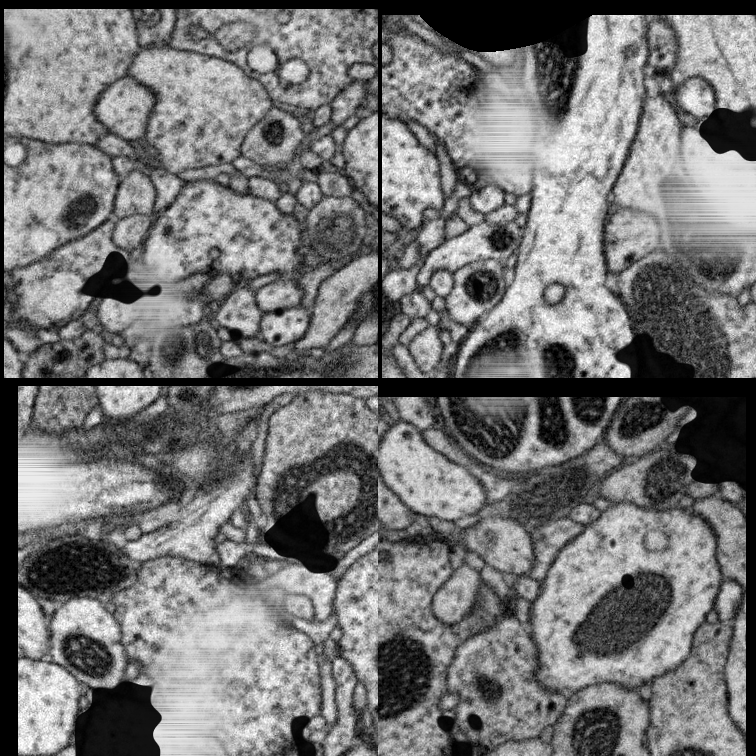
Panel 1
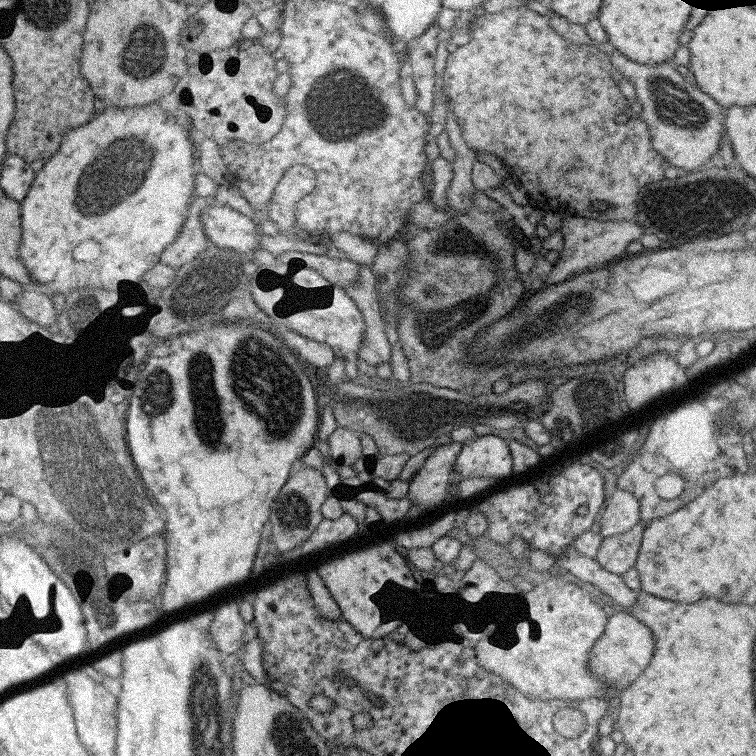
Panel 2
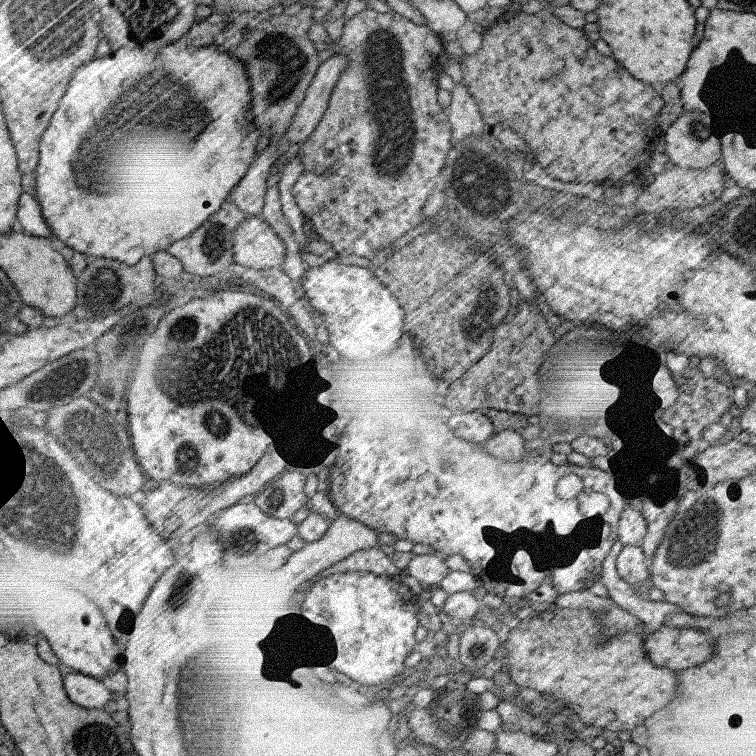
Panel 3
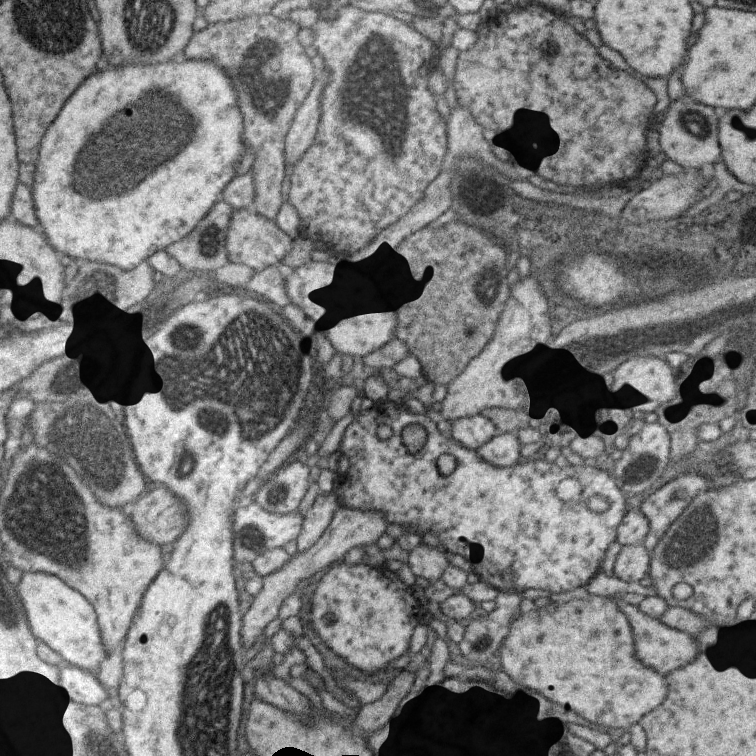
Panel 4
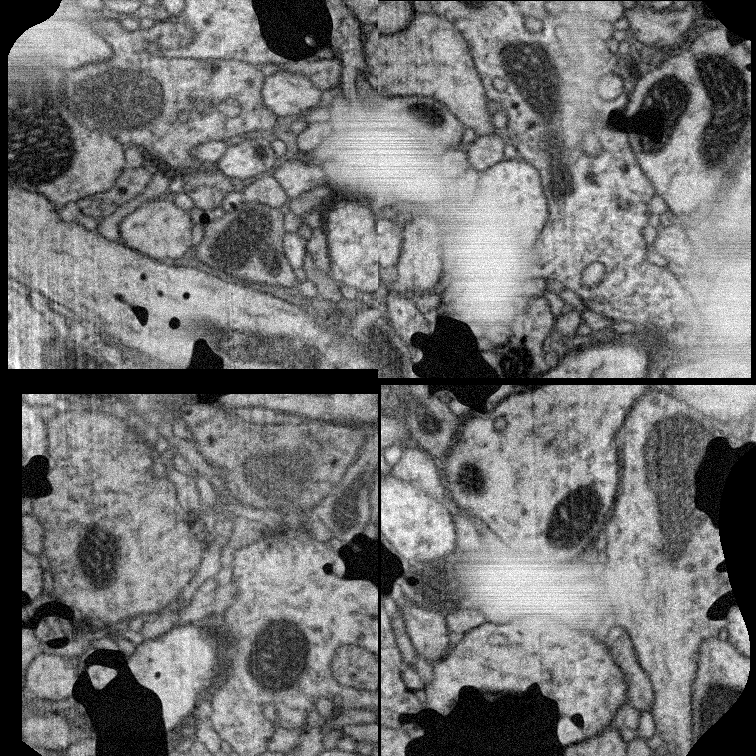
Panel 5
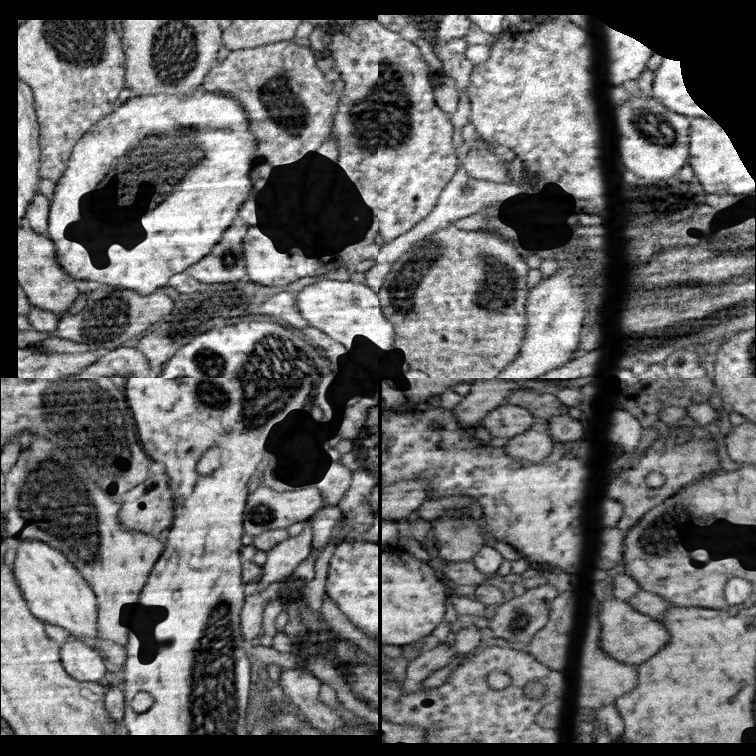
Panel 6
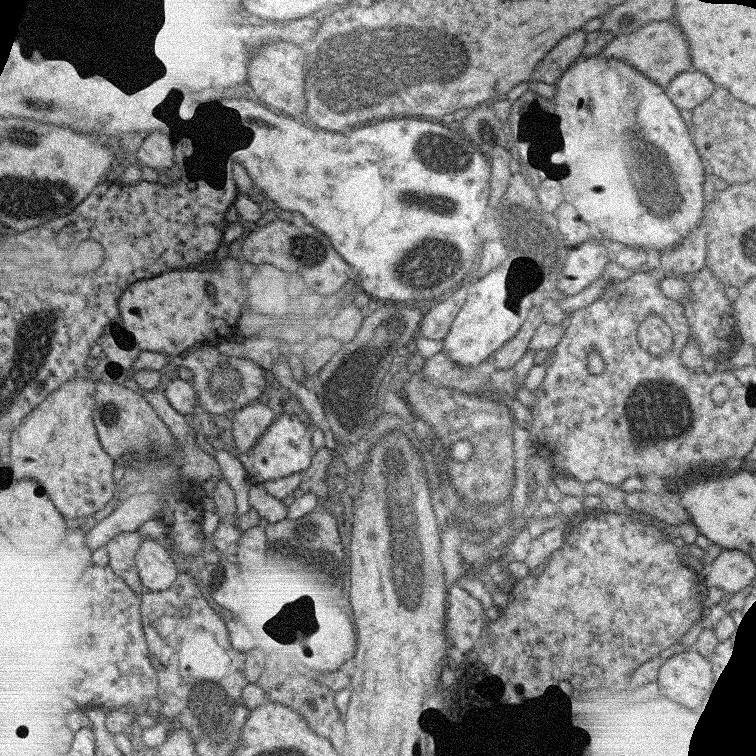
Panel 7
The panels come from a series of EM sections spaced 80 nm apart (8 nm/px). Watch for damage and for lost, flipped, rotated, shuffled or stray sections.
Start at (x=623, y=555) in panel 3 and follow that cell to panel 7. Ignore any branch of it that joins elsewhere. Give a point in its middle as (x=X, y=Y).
(x=121, y=550)

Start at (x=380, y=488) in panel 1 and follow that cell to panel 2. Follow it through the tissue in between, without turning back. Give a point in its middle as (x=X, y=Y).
(x=338, y=272)

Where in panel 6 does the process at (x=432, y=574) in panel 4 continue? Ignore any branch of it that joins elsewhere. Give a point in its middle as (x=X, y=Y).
(x=456, y=537)

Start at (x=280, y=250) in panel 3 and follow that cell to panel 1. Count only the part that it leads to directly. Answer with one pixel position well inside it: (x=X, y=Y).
(x=507, y=545)

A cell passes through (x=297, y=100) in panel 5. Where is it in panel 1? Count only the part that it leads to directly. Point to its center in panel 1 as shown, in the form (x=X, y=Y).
(x=129, y=231)

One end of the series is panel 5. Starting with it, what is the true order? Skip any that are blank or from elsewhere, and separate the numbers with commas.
5, 7, 2, 1, 6, 4, 3

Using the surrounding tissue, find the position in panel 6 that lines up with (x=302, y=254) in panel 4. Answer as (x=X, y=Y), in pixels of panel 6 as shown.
(x=328, y=274)

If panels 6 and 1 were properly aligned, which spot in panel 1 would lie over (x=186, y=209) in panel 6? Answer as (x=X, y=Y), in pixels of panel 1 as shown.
(x=579, y=589)

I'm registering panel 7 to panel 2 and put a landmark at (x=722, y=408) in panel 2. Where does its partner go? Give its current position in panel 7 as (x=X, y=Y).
(x=219, y=703)

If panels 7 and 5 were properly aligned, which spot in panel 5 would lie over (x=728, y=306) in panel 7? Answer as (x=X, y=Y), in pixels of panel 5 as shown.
(x=348, y=747)

